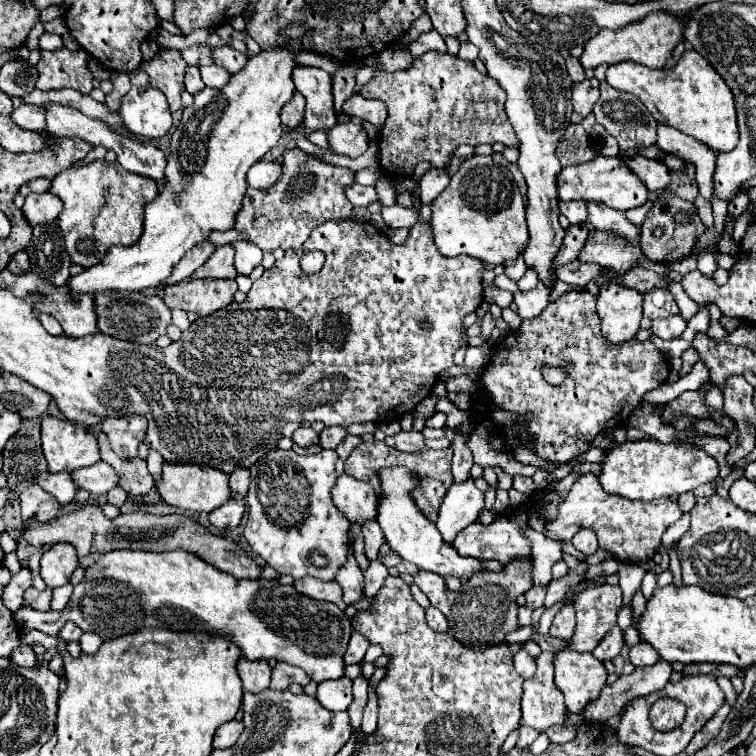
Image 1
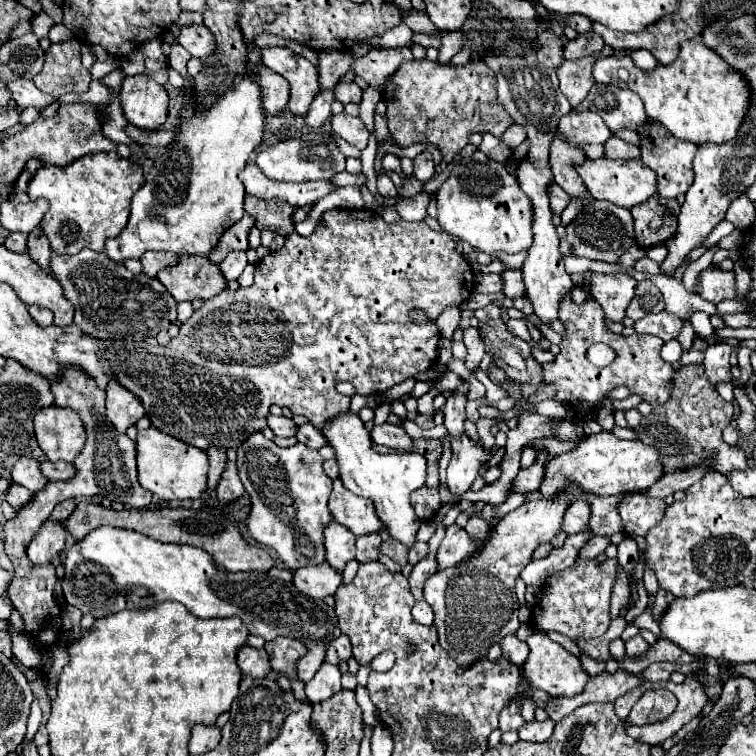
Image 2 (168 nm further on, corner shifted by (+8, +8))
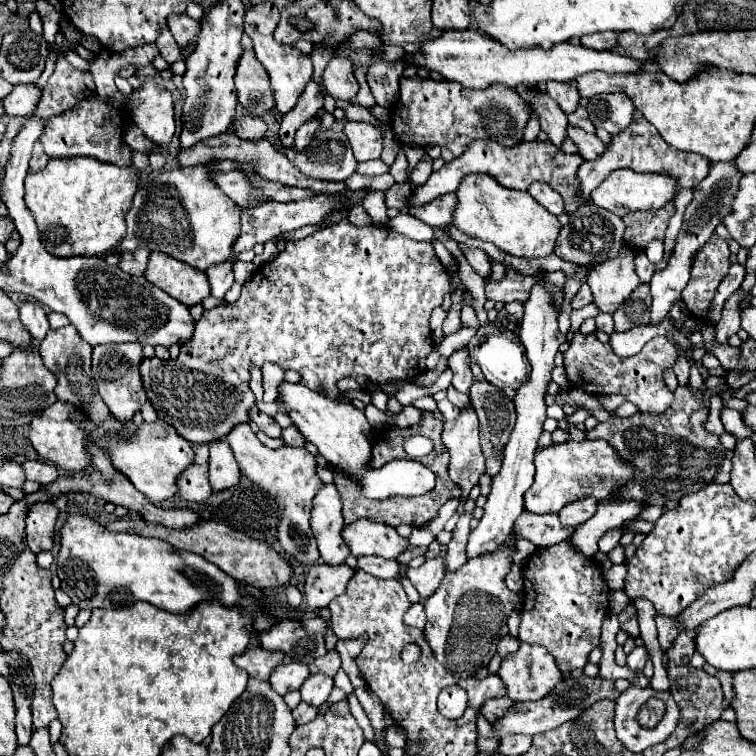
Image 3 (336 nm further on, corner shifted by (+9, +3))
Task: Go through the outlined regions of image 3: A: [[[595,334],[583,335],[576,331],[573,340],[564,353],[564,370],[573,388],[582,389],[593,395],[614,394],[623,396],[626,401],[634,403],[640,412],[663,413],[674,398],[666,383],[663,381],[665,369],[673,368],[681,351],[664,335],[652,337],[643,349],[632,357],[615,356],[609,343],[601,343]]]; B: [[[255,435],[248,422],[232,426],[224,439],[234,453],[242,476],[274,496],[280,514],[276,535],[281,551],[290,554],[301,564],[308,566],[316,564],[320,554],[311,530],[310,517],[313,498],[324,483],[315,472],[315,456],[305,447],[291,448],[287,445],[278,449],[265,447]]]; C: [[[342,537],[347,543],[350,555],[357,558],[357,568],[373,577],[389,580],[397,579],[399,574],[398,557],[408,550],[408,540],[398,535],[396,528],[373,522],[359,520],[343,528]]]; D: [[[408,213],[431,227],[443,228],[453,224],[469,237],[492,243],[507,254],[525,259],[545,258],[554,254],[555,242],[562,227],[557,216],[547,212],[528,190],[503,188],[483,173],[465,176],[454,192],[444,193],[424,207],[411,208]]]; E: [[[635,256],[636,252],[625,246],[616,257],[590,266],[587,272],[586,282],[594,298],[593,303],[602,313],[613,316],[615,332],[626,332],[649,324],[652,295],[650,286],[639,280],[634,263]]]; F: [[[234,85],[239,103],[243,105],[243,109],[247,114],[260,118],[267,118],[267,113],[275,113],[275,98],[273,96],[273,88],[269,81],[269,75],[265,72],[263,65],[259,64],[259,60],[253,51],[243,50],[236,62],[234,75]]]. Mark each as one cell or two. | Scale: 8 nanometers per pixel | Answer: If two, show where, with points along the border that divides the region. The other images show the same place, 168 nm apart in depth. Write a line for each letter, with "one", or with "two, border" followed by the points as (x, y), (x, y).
A: one
B: one
C: two, border (357, 558), (364, 555), (374, 555), (384, 559), (397, 560)
D: two, border (454, 191), (456, 207), (452, 216), (452, 223)
E: two, border (640, 282), (626, 299), (612, 315)
F: one

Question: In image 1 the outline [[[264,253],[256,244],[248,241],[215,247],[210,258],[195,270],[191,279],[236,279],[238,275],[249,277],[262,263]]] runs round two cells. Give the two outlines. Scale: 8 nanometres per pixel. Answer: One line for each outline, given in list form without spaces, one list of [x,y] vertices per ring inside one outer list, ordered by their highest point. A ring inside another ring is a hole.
[[[235,241],[235,267],[239,275],[250,276],[254,269],[262,263],[264,251],[256,244],[244,241]]]
[[[233,244],[215,247],[210,258],[195,270],[191,279],[236,279],[235,248]]]

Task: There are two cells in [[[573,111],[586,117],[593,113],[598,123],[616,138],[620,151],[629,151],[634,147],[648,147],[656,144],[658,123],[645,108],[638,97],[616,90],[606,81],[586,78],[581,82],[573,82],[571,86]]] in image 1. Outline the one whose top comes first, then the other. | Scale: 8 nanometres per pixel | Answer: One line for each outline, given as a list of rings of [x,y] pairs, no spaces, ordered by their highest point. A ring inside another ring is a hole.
[[[596,78],[573,82],[571,86],[573,111],[583,117],[593,113],[594,106],[601,96],[600,84]]]
[[[606,81],[600,84],[601,96],[593,109],[593,115],[605,130],[616,138],[620,151],[629,151],[634,147],[648,147],[656,144],[658,123],[645,108],[638,97],[616,90]]]

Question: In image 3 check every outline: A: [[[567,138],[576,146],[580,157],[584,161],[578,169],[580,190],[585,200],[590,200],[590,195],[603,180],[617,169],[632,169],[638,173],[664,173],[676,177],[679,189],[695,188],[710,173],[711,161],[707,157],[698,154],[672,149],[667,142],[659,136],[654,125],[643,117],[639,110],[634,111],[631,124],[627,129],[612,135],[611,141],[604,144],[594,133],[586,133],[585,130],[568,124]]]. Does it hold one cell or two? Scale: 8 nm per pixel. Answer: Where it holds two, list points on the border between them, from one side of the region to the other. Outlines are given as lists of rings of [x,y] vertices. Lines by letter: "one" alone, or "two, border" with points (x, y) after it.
A: two, border (605, 144), (603, 150), (597, 156), (584, 160)

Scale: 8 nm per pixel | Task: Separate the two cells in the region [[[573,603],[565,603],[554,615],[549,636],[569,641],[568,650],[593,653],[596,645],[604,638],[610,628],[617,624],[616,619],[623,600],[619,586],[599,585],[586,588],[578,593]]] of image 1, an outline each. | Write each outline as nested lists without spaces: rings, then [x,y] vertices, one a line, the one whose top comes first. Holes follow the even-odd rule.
[[[610,585],[590,587],[579,592],[573,601],[577,624],[567,649],[593,653],[608,630],[617,624],[617,615],[624,606],[621,590]]]
[[[565,603],[560,611],[554,615],[549,636],[569,641],[575,632],[576,624],[576,609],[574,609],[573,603]]]

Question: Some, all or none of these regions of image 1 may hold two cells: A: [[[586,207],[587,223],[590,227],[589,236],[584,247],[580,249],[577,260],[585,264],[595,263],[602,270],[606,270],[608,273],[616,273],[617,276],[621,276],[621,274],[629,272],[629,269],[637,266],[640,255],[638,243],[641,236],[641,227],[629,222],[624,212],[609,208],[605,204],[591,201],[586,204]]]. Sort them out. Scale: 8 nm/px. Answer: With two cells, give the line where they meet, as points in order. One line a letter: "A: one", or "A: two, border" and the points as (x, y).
A: two, border (590, 228), (592, 226), (615, 231), (623, 238), (637, 245)

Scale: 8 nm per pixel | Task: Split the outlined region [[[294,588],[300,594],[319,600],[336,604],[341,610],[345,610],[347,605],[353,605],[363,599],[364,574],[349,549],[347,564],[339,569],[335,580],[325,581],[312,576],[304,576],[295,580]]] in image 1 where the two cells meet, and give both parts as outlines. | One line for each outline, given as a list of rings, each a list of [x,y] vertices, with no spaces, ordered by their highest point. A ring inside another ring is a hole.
[[[351,549],[348,552],[347,564],[344,564],[344,567],[339,569],[335,579],[343,590],[345,604],[353,605],[354,602],[359,602],[359,600],[363,599],[364,574]]]
[[[304,576],[304,578],[295,580],[293,586],[297,592],[312,600],[331,602],[341,610],[345,610],[347,606],[343,600],[343,590],[340,584],[336,583],[336,579],[325,581],[312,576]]]

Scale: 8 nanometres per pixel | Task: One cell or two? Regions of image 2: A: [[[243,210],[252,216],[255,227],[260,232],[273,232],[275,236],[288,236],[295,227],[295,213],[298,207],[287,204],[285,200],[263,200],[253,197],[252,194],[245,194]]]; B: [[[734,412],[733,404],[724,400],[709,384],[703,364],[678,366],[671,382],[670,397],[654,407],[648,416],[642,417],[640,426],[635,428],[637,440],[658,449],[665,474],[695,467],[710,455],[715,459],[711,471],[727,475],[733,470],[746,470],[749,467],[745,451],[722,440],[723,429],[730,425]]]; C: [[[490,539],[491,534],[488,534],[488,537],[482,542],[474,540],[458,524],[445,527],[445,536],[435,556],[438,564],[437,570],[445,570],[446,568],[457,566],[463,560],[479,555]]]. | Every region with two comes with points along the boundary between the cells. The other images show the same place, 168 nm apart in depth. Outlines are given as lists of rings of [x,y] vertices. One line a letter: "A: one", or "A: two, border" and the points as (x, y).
A: one
B: one
C: one

